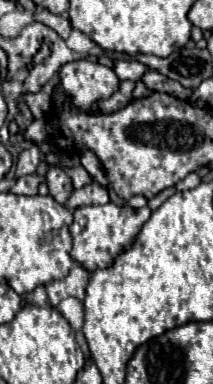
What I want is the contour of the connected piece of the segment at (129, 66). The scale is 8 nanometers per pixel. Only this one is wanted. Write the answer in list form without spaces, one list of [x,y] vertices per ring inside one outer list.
[[[116,60],[116,66],[114,66],[114,72],[120,80],[132,80],[132,82],[140,80],[146,70],[148,66],[134,60]]]

